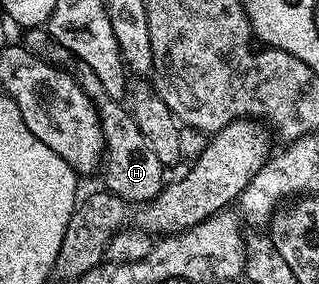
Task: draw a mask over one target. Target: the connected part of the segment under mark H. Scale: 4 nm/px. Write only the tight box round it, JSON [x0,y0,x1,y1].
[23,29,167,204]

